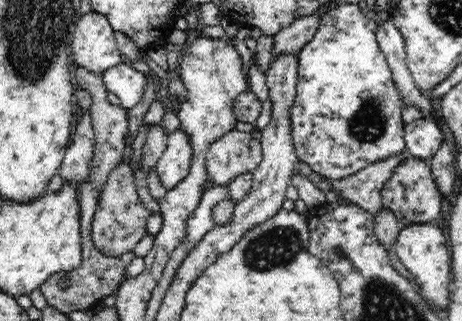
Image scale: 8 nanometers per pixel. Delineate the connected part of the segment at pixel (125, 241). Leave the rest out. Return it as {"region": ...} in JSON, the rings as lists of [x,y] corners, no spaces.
{"region":[[[130,159],[119,160],[109,172],[107,181],[102,186],[98,197],[90,233],[96,249],[105,256],[113,258],[133,252],[137,243],[149,235],[147,219],[150,215],[152,215],[151,210],[145,207],[137,192],[135,168],[131,166]]]}

